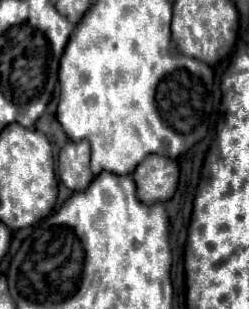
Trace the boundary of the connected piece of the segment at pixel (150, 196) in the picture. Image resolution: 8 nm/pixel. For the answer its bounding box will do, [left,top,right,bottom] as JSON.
[133,155,179,203]

